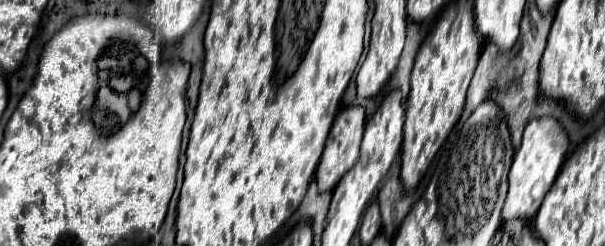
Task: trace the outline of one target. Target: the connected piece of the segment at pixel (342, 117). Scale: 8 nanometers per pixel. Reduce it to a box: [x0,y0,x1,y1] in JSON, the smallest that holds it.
[315,106,365,192]

